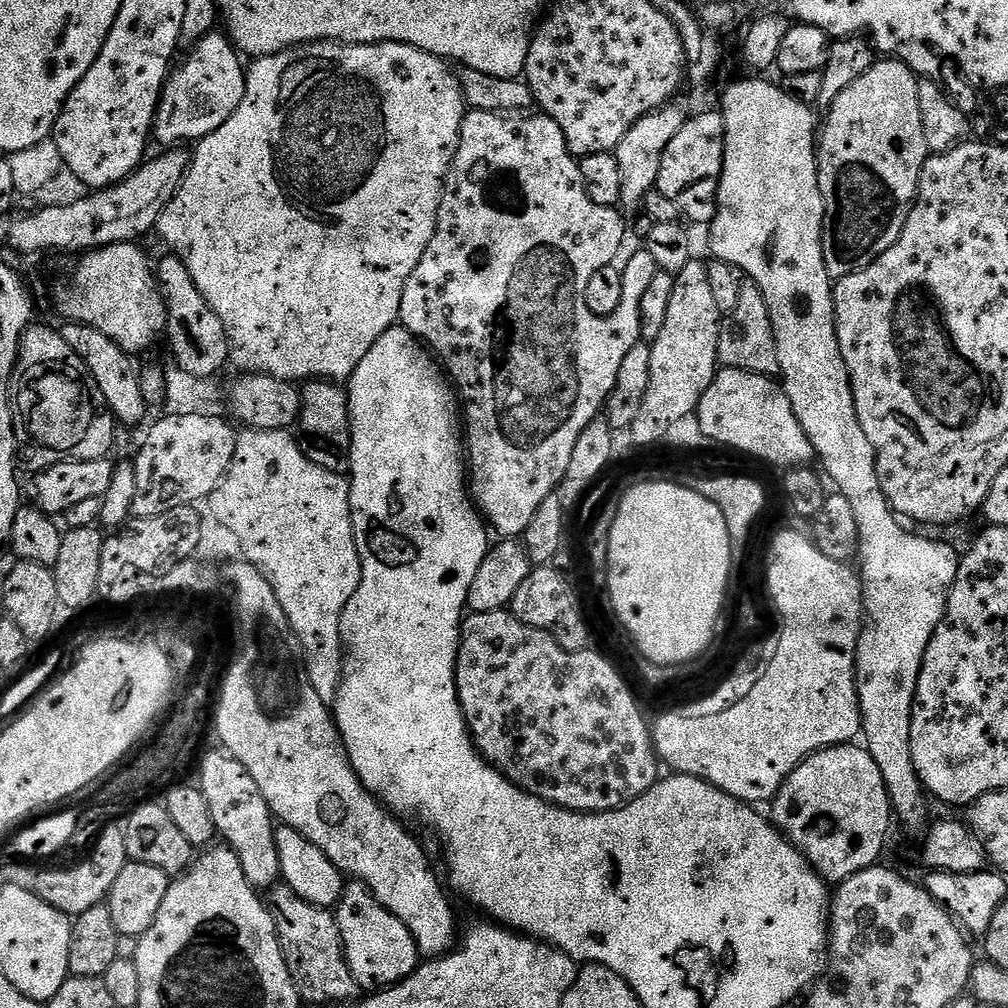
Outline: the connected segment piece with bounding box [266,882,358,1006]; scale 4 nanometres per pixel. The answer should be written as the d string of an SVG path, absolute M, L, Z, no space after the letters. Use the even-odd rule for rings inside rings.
M283 882L277 883L267 893L266 900L276 923L276 933L282 946L282 954L286 958L286 966L290 970L292 981L300 992L301 1001L305 1005L340 1004L340 1006L344 1006L348 1001L357 999L358 989L354 982L354 974L350 974L350 966L344 957L344 947L335 915L327 908L319 908L298 898L294 894L294 890L290 890L288 885Z

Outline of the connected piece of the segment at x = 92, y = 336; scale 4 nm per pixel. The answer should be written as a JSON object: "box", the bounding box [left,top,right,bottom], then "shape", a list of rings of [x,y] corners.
{"box":[59,322,150,425],"shape":[[[68,322],[59,329],[60,337],[78,354],[83,371],[96,383],[98,390],[102,390],[102,398],[108,404],[108,410],[116,417],[121,425],[140,424],[144,415],[150,412],[150,406],[142,394],[140,385],[141,369],[136,368],[133,357],[118,342],[106,338],[102,330],[94,330],[94,326]]]}

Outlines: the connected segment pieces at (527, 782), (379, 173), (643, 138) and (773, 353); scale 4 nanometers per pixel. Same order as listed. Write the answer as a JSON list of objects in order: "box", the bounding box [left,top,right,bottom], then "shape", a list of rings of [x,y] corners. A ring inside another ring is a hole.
[{"box":[456,611,661,812],"shape":[[[511,611],[502,612],[473,612],[465,615],[460,629],[460,649],[456,655],[456,689],[460,705],[464,711],[464,720],[468,723],[468,731],[481,756],[497,768],[507,780],[523,788],[532,796],[540,796],[547,804],[554,804],[557,808],[569,808],[571,812],[612,812],[615,808],[622,808],[625,804],[634,802],[642,794],[646,794],[656,781],[661,779],[661,761],[656,755],[656,746],[652,742],[652,730],[649,721],[644,721],[644,712],[636,701],[634,693],[628,689],[625,673],[613,664],[602,651],[571,652],[557,644],[549,632],[538,630],[534,626],[526,626]]]},{"box":[158,40,466,382],"shape":[[[321,40],[315,44],[301,44],[294,48],[288,48],[273,56],[262,56],[251,61],[247,69],[246,90],[238,110],[226,118],[218,130],[214,130],[205,136],[203,140],[195,145],[196,153],[193,151],[190,156],[188,170],[184,180],[178,186],[169,204],[165,207],[158,223],[158,233],[169,244],[171,251],[179,256],[182,262],[186,262],[186,270],[190,270],[190,278],[194,278],[194,286],[202,290],[202,298],[210,302],[210,310],[222,318],[222,326],[226,328],[228,339],[228,355],[231,363],[240,367],[239,371],[244,374],[255,374],[258,376],[273,376],[279,380],[289,382],[307,382],[309,380],[331,380],[333,382],[347,382],[352,379],[354,370],[358,370],[358,362],[370,354],[370,346],[386,334],[399,321],[400,303],[402,302],[402,290],[406,286],[406,278],[414,274],[414,266],[422,262],[422,254],[426,254],[426,246],[430,246],[430,238],[434,238],[436,219],[440,209],[440,199],[444,193],[444,181],[448,179],[448,171],[452,165],[452,159],[456,157],[456,146],[460,142],[460,127],[466,115],[464,95],[460,93],[460,81],[451,72],[449,65],[438,56],[431,56],[428,52],[418,50],[409,44],[341,44],[335,40]]]},{"box":[614,102,686,209],"shape":[[[676,102],[669,103],[667,106],[661,106],[654,112],[648,112],[618,142],[614,149],[614,155],[618,162],[618,186],[620,187],[620,204],[625,209],[639,209],[644,203],[646,194],[654,191],[658,182],[658,170],[662,166],[662,154],[666,146],[670,146],[670,138],[682,130],[686,112],[676,105]]]},{"box":[718,282,780,377],"shape":[[[746,282],[742,286],[742,295],[738,298],[738,306],[734,306],[734,310],[726,313],[720,321],[718,361],[723,367],[759,376],[775,377],[780,371],[776,339],[768,307],[762,298],[762,290],[758,290],[758,286],[754,283]]]}]

